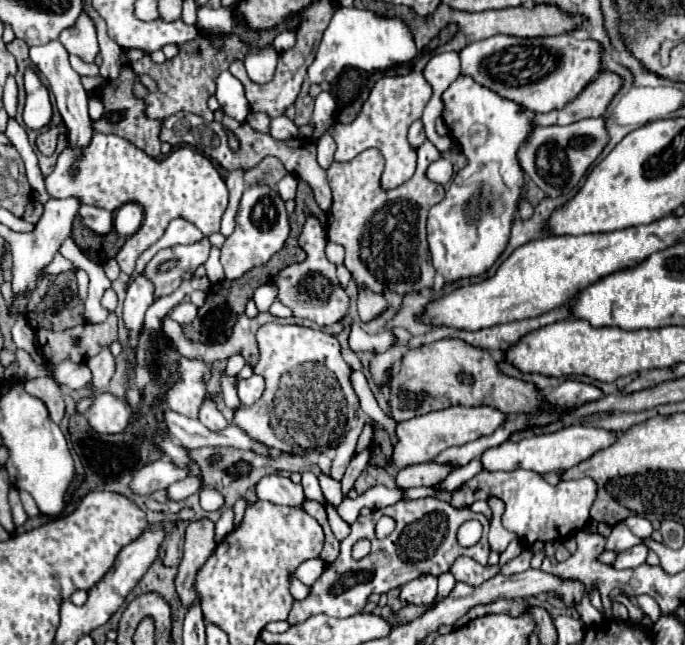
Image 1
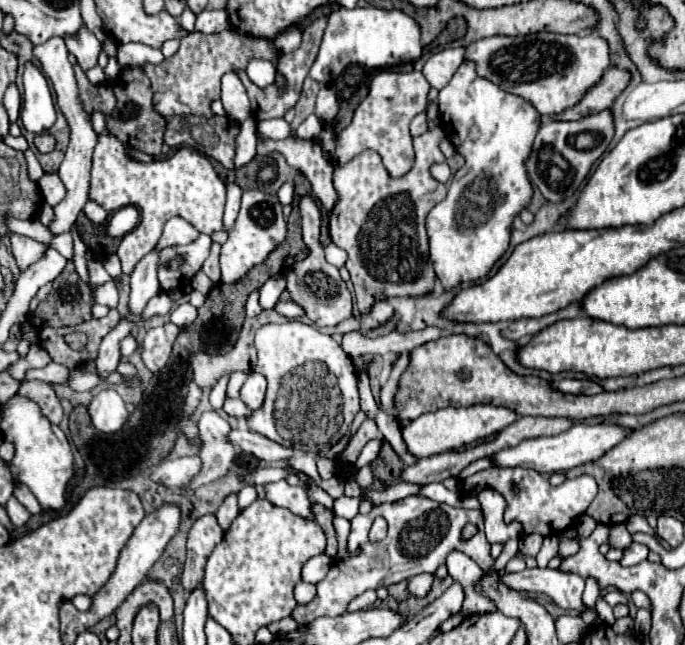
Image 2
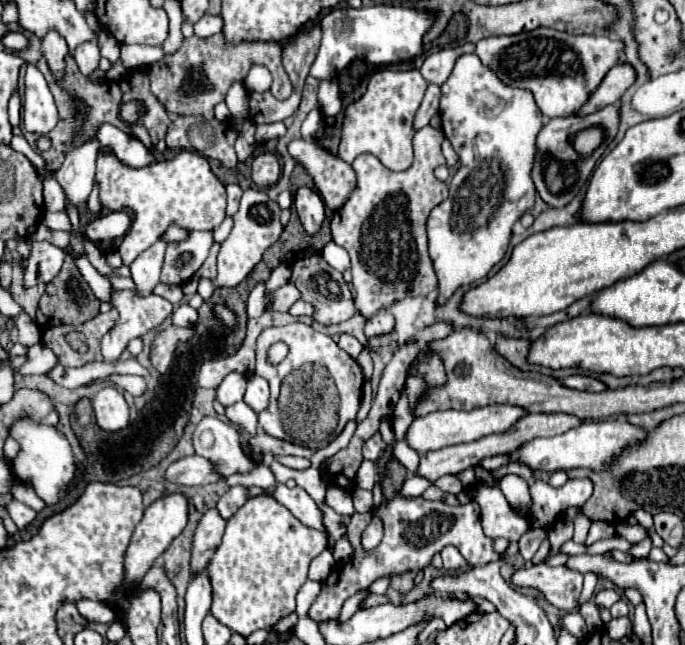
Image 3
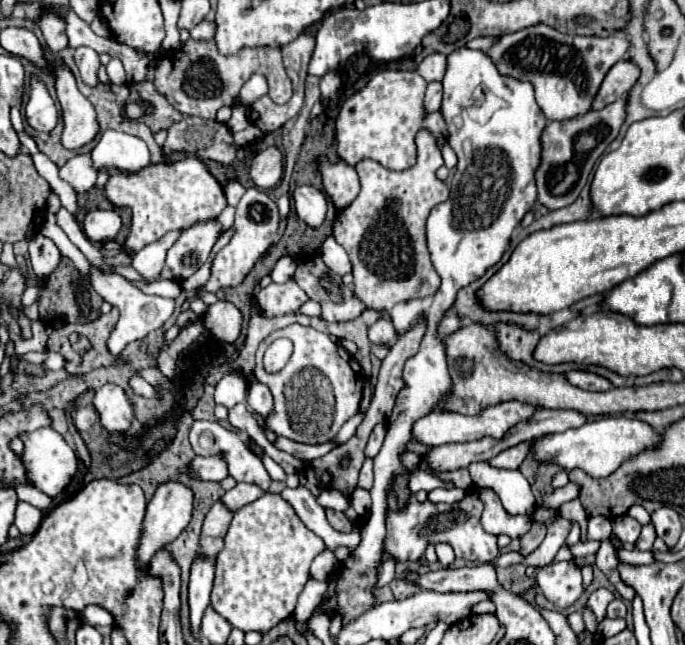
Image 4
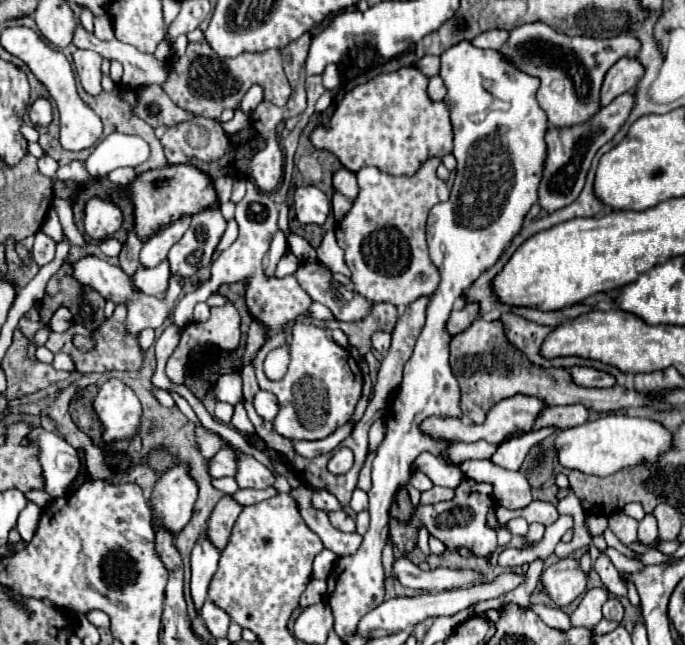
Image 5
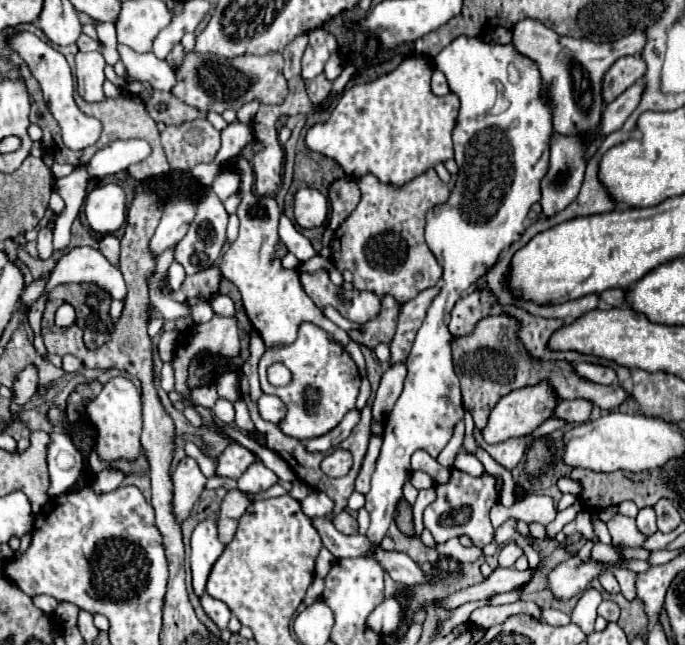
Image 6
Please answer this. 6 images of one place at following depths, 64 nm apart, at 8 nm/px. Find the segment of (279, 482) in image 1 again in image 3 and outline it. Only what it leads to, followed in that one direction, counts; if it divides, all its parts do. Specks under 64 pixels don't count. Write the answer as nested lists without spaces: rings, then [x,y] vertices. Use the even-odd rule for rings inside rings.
[[[278,484],[276,492],[272,494],[282,506],[286,506],[302,524],[326,532],[326,526],[322,522],[322,510],[320,506],[310,498],[310,494],[296,486],[296,488],[288,488],[286,484]]]

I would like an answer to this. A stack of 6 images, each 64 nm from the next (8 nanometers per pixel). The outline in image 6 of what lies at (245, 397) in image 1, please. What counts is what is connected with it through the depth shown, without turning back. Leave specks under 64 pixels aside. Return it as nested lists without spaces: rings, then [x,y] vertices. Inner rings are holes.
[[[262,394],[258,400],[258,410],[260,410],[260,416],[264,420],[274,422],[274,424],[280,424],[286,416],[286,404],[278,396]]]

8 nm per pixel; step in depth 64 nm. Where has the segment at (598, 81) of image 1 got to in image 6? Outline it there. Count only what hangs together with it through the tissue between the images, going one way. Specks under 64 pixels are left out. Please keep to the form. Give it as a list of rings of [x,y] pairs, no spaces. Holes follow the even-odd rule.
[[[624,56],[616,60],[604,74],[604,88],[602,88],[604,100],[612,102],[636,80],[644,78],[644,74],[646,74],[646,62],[640,56]]]

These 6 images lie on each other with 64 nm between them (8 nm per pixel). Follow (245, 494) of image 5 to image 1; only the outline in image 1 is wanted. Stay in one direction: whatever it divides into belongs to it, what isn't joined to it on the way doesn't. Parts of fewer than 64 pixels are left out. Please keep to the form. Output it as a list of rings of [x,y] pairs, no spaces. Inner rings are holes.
[[[226,506],[226,508],[222,510],[220,520],[216,522],[216,540],[220,542],[226,534],[232,532],[232,528],[234,528],[234,508],[232,508],[232,506]]]

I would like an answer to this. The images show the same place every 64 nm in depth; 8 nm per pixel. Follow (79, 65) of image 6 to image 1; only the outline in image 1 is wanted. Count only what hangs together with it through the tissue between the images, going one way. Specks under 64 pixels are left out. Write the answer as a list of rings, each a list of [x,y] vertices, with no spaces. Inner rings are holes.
[[[84,12],[80,14],[78,24],[74,24],[74,28],[68,28],[66,32],[62,32],[62,36],[58,40],[64,44],[64,48],[70,54],[76,54],[84,62],[94,62],[94,58],[98,54],[96,28]]]

